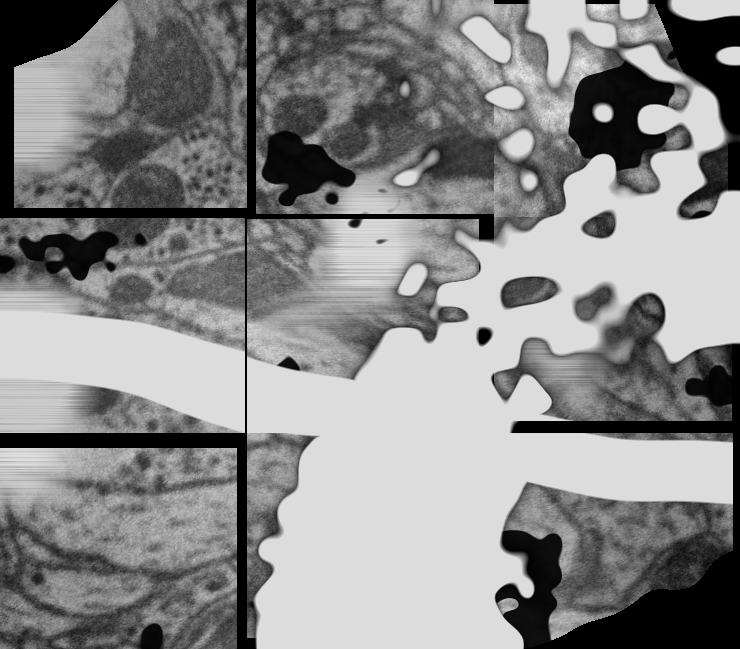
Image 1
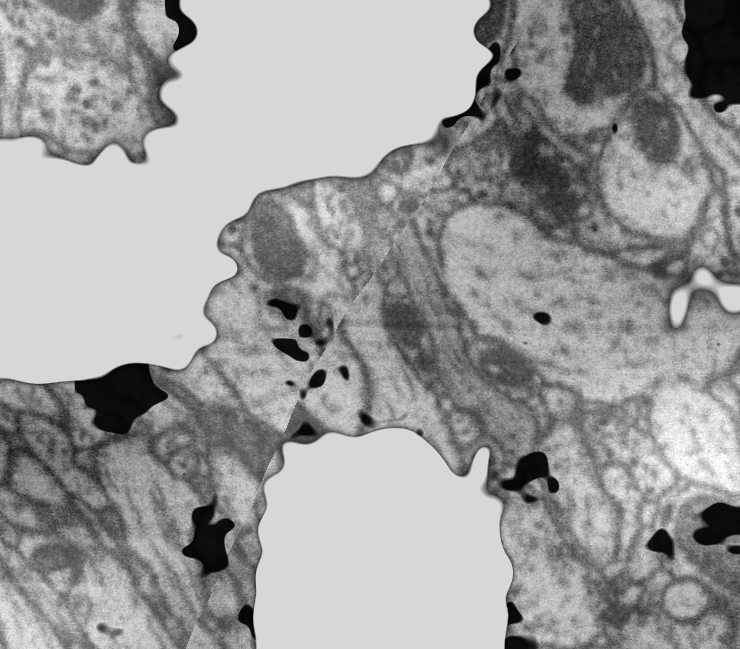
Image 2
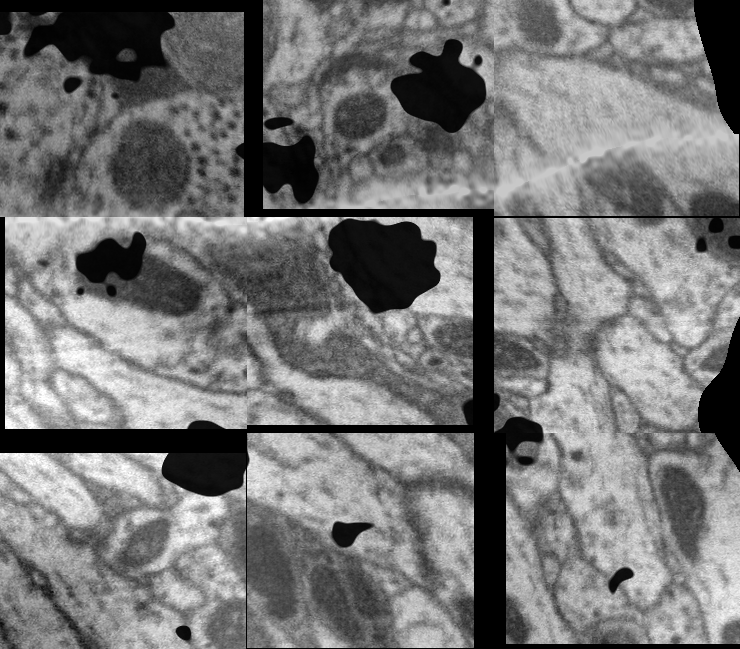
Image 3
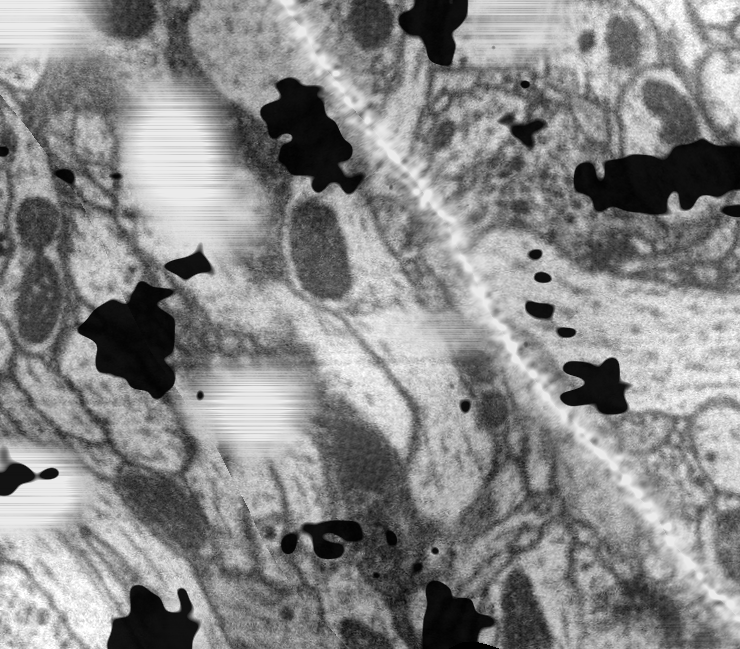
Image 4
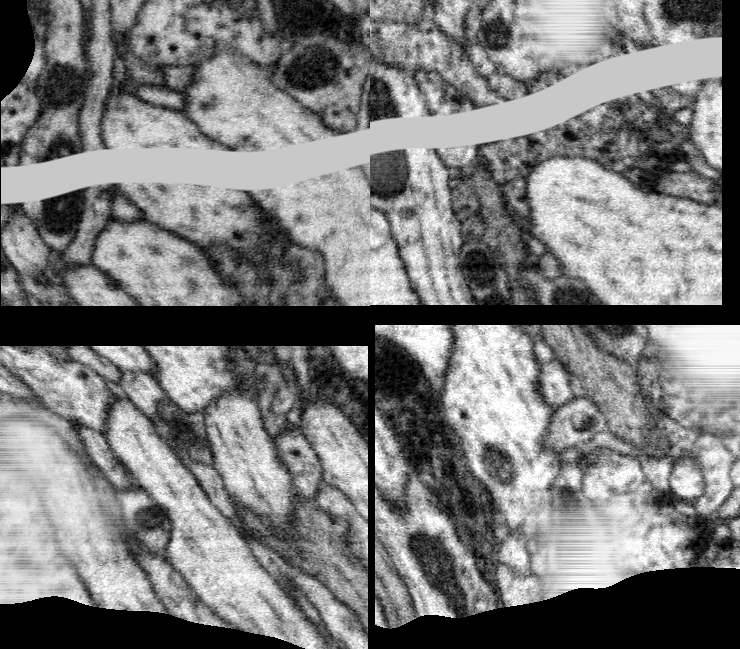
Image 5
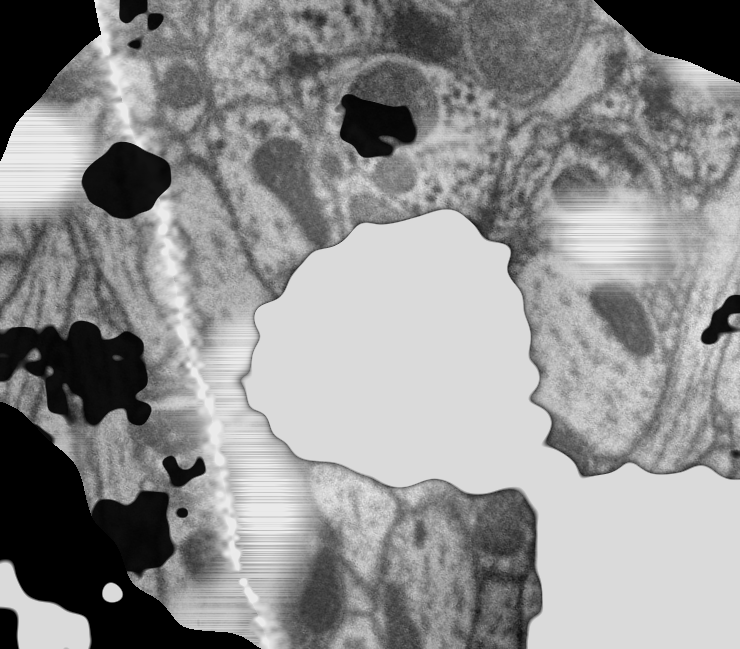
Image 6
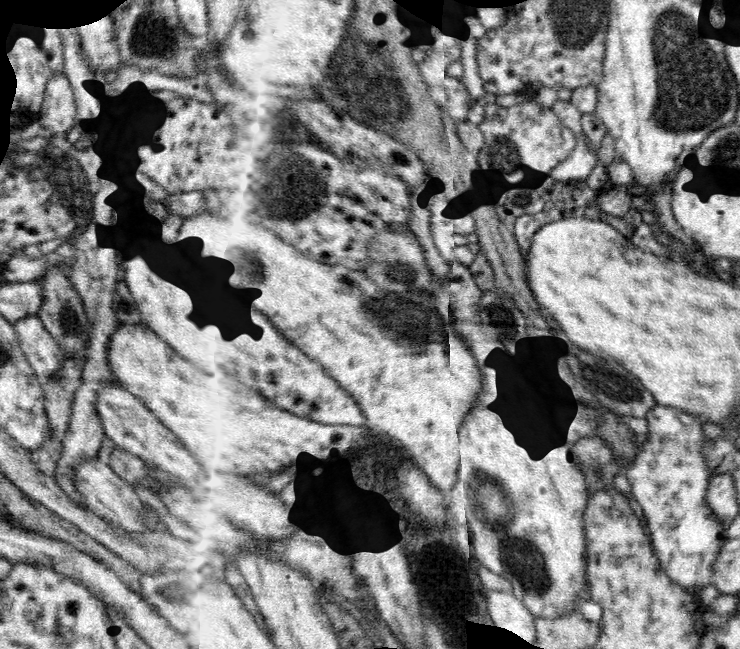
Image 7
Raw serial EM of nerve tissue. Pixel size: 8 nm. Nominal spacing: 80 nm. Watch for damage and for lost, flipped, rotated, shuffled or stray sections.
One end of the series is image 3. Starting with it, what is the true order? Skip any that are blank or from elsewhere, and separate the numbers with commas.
3, 6, 1, 7, 2, 5, 4

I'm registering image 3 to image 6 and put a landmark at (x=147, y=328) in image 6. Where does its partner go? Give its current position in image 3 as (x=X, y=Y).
(x=55, y=485)

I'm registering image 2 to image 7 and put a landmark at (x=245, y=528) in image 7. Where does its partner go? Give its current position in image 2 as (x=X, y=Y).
(x=135, y=509)

